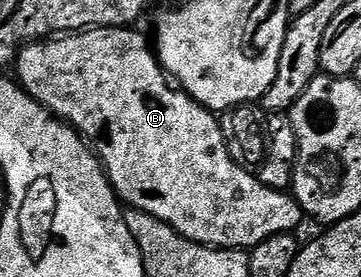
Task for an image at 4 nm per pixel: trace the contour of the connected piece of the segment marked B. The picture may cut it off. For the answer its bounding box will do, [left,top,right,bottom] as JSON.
[16,28,304,251]

